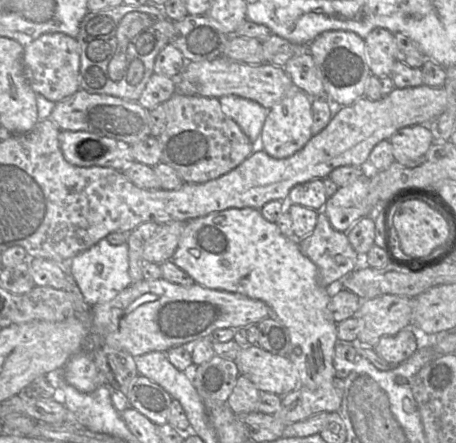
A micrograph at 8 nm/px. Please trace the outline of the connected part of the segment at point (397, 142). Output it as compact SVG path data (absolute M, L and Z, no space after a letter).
M415 124L399 129L389 139L397 162L419 161L434 143L431 131L423 124Z

